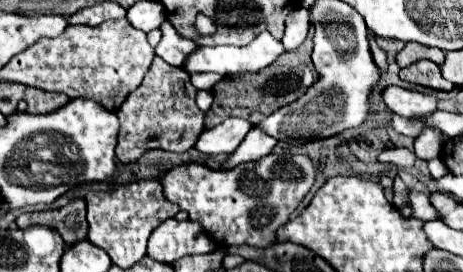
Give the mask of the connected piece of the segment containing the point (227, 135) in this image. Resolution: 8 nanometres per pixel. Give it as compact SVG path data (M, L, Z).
M229 117L227 121L215 125L213 129L203 129L201 135L197 137L195 149L205 155L219 155L219 153L231 155L241 145L251 127L253 125L245 119Z

